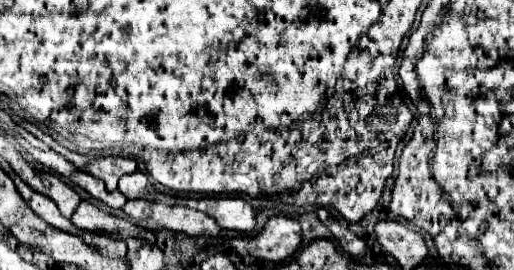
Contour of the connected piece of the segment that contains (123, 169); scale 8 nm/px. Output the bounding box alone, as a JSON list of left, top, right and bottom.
[94,158,138,190]

